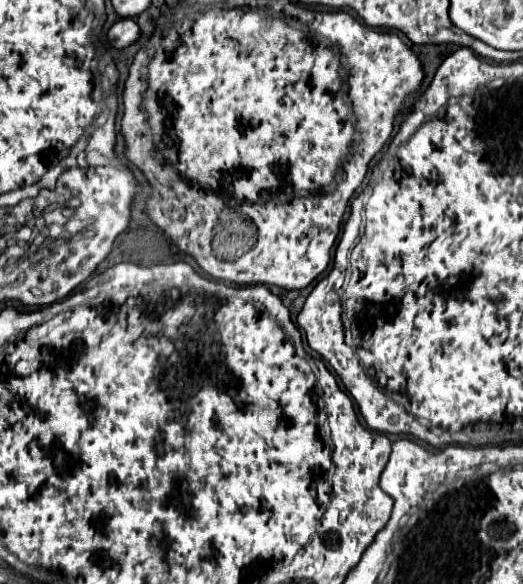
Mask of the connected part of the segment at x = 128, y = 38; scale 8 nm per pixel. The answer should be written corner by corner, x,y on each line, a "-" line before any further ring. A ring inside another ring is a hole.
122,18
122,20
118,20
118,22
110,28
110,32
108,32
110,44
112,44
114,48
126,48
126,46
134,44
140,36
142,36
140,26
138,26
132,18

